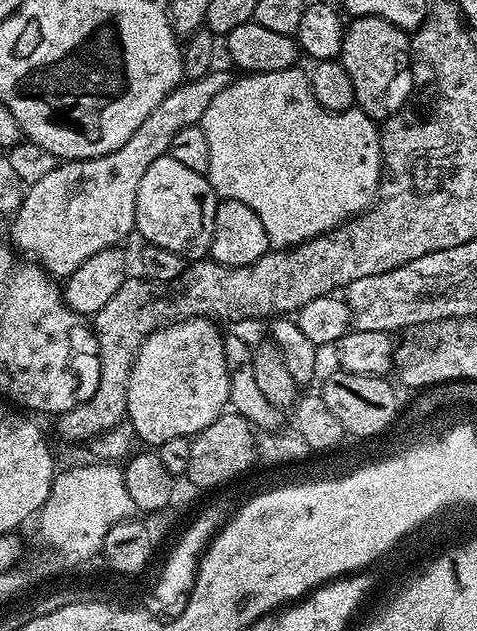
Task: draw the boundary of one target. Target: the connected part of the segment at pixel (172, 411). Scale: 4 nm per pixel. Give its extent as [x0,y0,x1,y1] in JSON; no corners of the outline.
[126,317,229,447]

